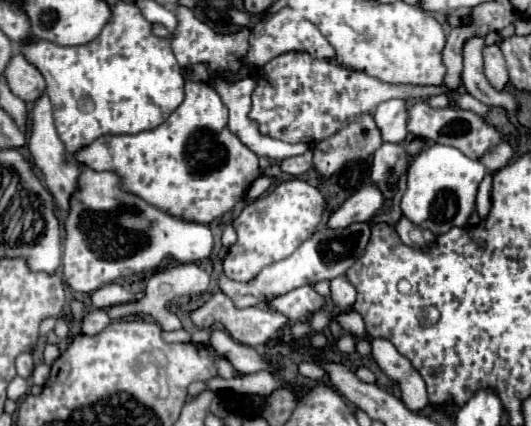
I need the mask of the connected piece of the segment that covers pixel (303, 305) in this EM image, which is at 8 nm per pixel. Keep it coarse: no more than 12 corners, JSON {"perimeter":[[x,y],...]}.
{"perimeter":[[312,286],[270,300],[294,320],[306,320],[324,304]]}

